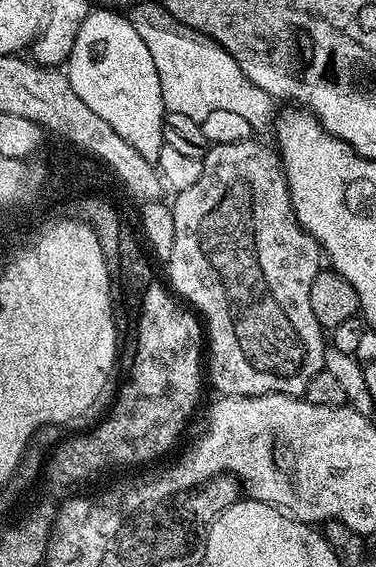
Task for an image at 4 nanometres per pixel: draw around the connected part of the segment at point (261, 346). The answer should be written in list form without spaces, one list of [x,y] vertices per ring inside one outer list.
[[[256,138],[247,141],[235,141],[231,145],[212,144],[203,160],[203,177],[191,185],[191,189],[176,192],[177,199],[171,203],[175,221],[174,252],[167,260],[172,290],[194,312],[199,313],[207,332],[207,379],[222,396],[226,395],[296,395],[304,396],[307,385],[325,366],[327,335],[315,321],[311,313],[311,281],[315,281],[318,271],[323,267],[322,249],[315,239],[301,228],[293,202],[289,196],[289,186],[285,180],[285,171],[281,168],[278,152],[272,146],[264,147]]]

